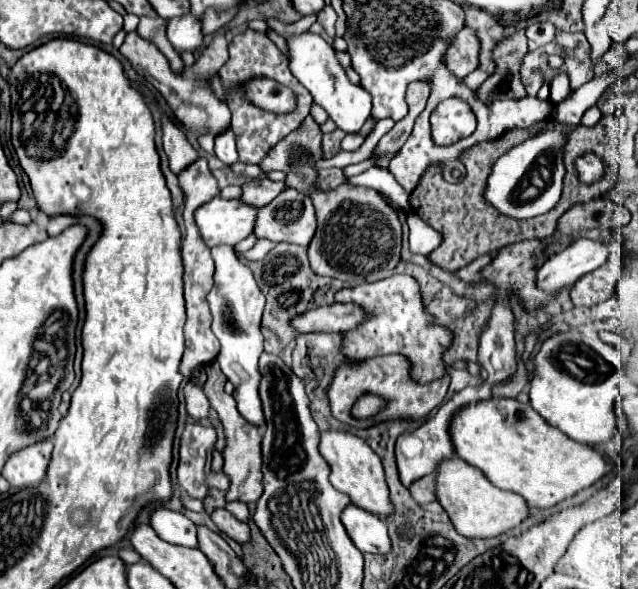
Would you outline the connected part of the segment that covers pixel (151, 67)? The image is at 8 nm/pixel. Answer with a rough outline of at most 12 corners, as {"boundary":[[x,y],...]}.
{"boundary":[[137,32],[121,54],[169,104],[177,122],[219,136],[231,128],[209,80],[227,62],[217,34],[193,66],[169,60]]}

